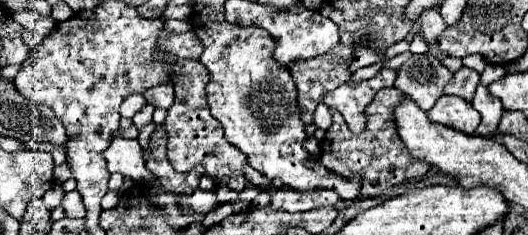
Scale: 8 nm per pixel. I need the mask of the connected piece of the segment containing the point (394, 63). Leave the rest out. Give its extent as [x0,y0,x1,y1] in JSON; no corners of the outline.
[382,51,412,71]

